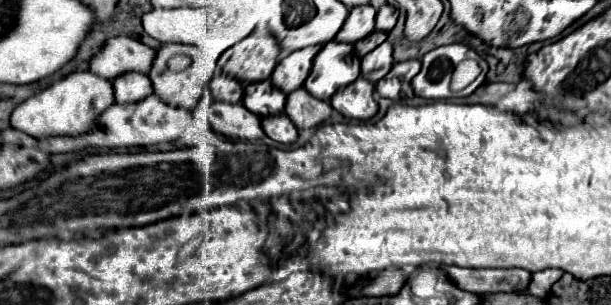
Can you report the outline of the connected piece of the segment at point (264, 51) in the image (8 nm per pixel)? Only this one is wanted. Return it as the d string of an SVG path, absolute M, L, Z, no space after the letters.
M256 27L246 39L234 45L232 75L242 83L264 81L272 75L278 63L280 47L274 35L262 27Z

